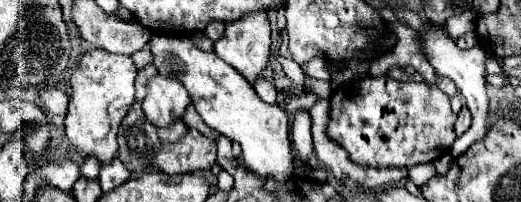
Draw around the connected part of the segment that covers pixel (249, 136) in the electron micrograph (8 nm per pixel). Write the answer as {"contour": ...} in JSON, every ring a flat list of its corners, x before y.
{"contour":[[155,35,151,37,149,45,157,73,165,77,177,77,185,85,203,121,211,129,241,145,243,163,253,175,265,181,273,179,277,185,281,185,283,179,295,175,293,149,289,141,289,121,287,113,277,103,269,105,261,101,253,85,243,79,231,65,223,63,223,59,219,59,213,51,197,49,187,37]]}

